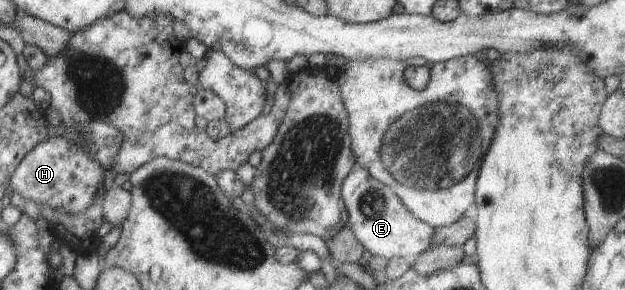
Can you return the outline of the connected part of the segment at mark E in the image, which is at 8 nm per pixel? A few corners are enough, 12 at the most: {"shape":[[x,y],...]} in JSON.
{"shape":[[356,166],[340,196],[364,250],[388,260],[432,245],[388,186]]}

